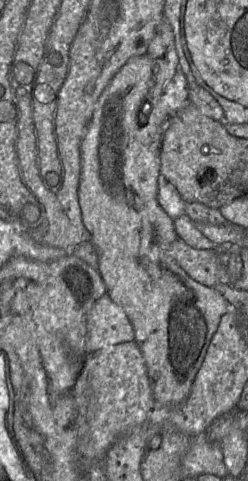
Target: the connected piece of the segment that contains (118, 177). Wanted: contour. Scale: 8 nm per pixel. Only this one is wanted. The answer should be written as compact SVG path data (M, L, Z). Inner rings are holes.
M147 54L130 58L113 76L107 87L101 93L85 135L81 141L81 173L78 197L82 213L82 220L89 233L90 240L98 255L97 270L107 287L107 294L127 315L135 333L135 342L139 347L147 369L151 390L156 402L162 406L176 406L188 396L195 377L203 363L206 352L216 332L222 317L229 311L229 306L221 294L215 289L206 287L191 279L177 264L172 256L172 246L178 238L174 221L165 213L157 200L158 178L160 176L160 143L158 138L150 135L142 125L142 113L146 99L152 85L152 63Z

